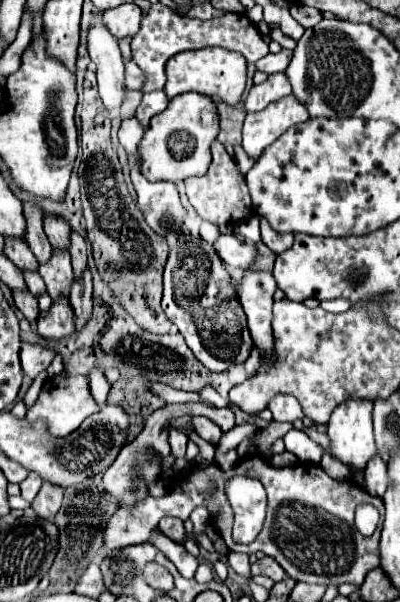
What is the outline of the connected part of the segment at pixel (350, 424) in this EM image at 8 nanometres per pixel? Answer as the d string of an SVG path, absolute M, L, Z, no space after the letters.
M350 399L344 401L340 407L336 407L336 411L330 417L328 423L328 437L330 437L330 447L328 453L344 463L346 467L350 467L352 471L364 471L368 461L376 457L376 445L374 445L374 435L372 435L372 403L364 401L364 399Z

